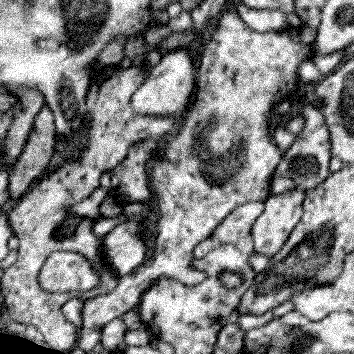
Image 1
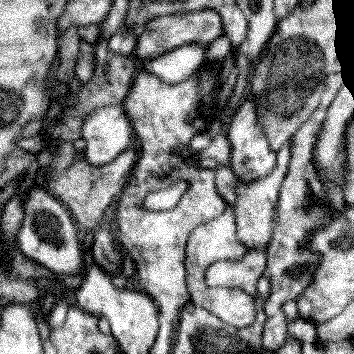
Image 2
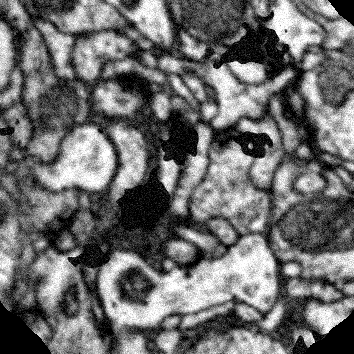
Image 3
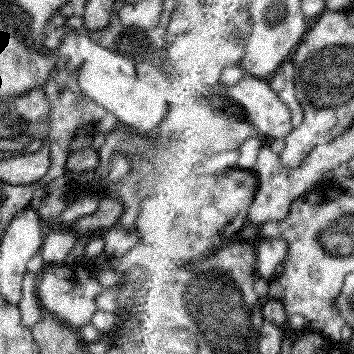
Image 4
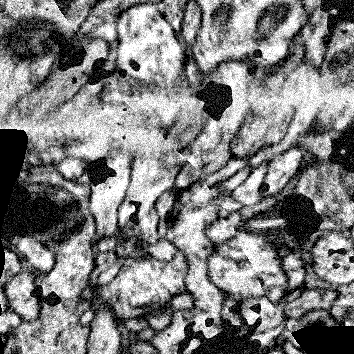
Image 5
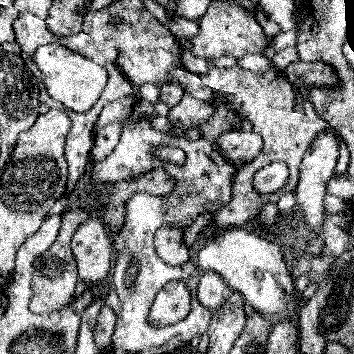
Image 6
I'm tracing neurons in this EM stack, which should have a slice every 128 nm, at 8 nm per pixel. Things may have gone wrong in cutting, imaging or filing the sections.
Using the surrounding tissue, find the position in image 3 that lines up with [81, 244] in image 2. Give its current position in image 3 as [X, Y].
[156, 269]

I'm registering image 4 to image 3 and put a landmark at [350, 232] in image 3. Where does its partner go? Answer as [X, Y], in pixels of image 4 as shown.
[233, 346]

